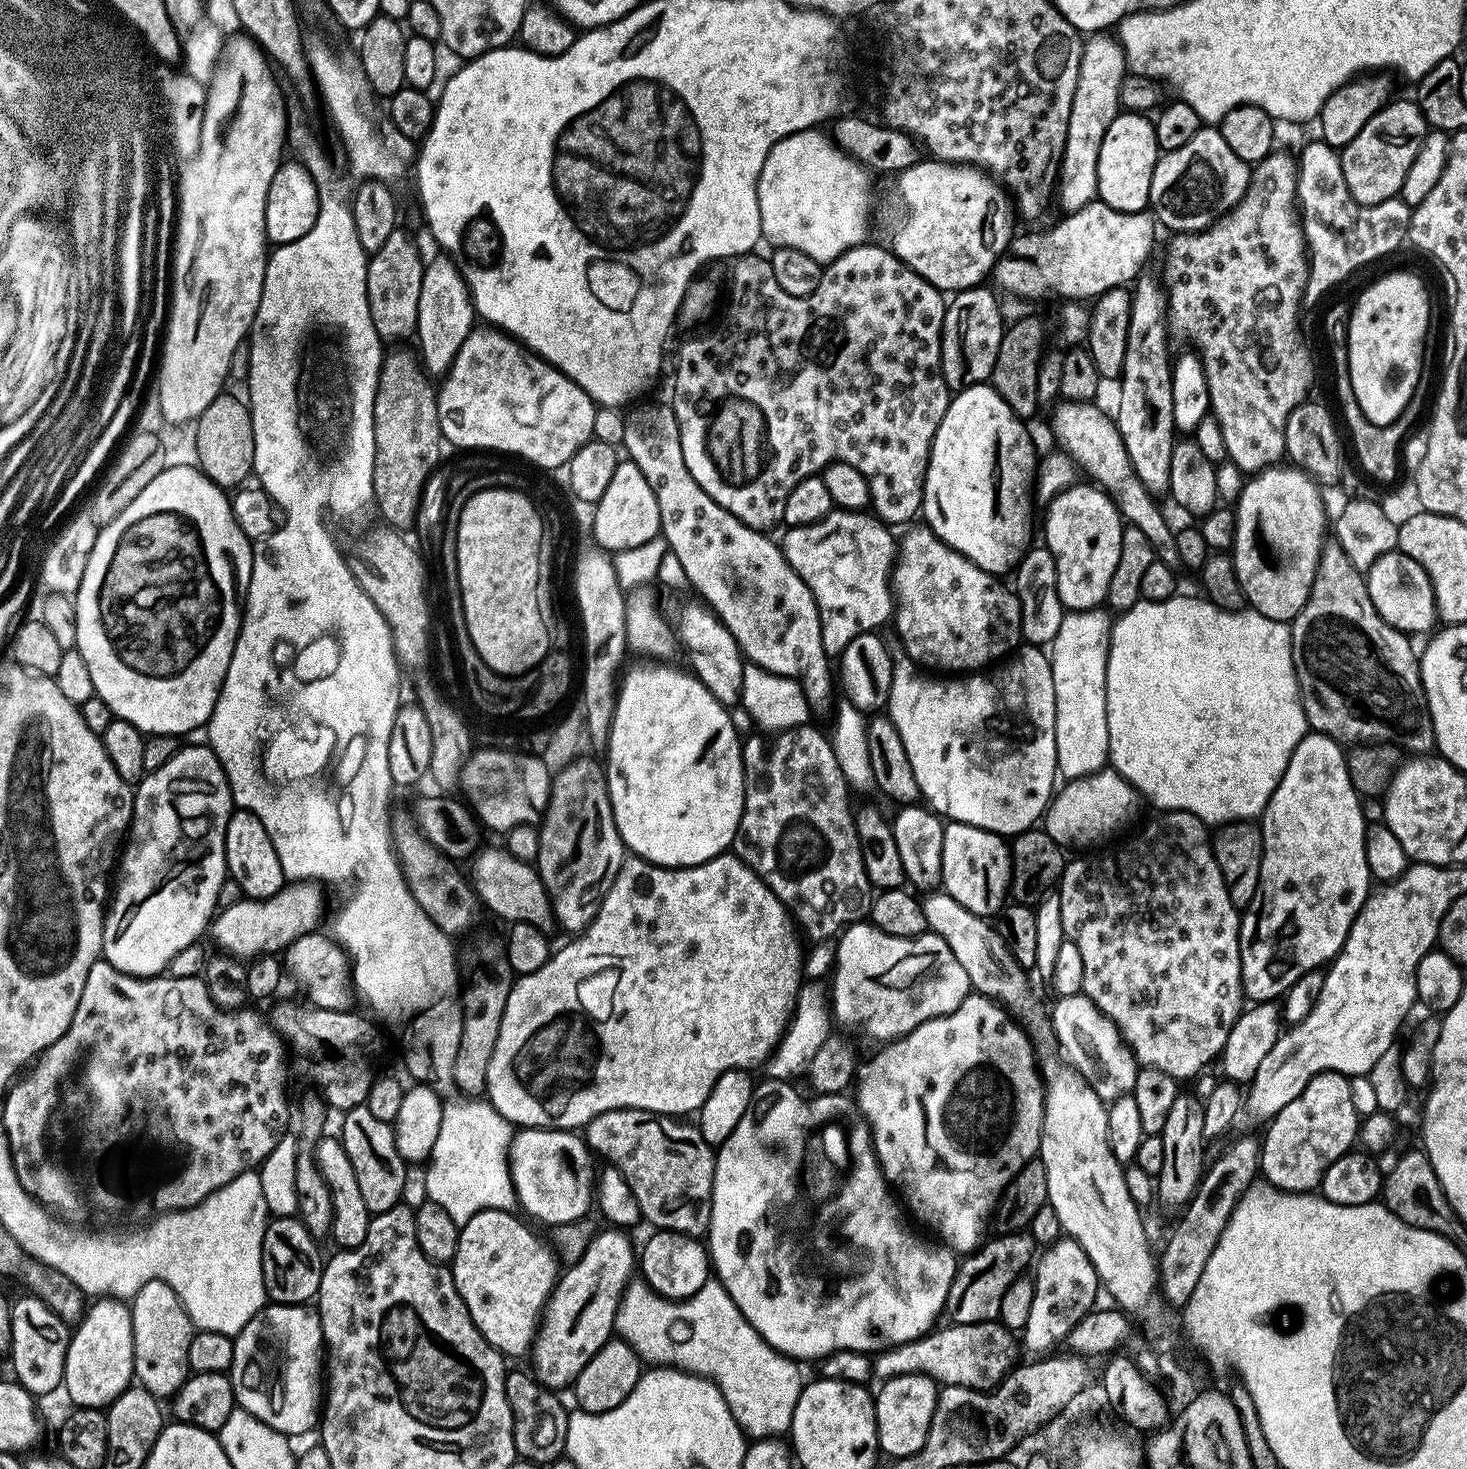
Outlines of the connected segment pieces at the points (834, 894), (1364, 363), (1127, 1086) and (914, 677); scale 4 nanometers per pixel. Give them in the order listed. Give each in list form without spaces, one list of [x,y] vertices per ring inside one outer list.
[[[801,726],[799,728],[786,728],[782,732],[777,732],[771,737],[772,744],[764,744],[760,736],[752,736],[743,741],[742,751],[744,754],[744,809],[742,818],[738,822],[736,837],[732,839],[732,848],[735,855],[740,857],[742,862],[746,862],[756,873],[764,879],[766,886],[794,917],[799,931],[805,937],[809,936],[809,941],[819,942],[821,940],[832,940],[845,926],[863,921],[871,913],[874,899],[874,889],[866,878],[866,866],[862,866],[862,850],[858,846],[858,834],[852,821],[854,812],[848,809],[848,796],[850,789],[847,780],[844,779],[842,770],[838,766],[838,758],[832,749],[832,741],[827,735],[824,736],[813,726]]]
[[[1388,272],[1385,276],[1380,276],[1360,297],[1356,300],[1356,305],[1350,308],[1348,317],[1348,369],[1350,370],[1350,386],[1354,390],[1354,398],[1362,410],[1362,414],[1376,428],[1390,426],[1406,410],[1406,402],[1410,402],[1412,396],[1417,395],[1420,378],[1423,373],[1424,339],[1427,336],[1429,320],[1424,316],[1424,304],[1430,299],[1428,288],[1412,272]]]
[[[1083,994],[1061,996],[1055,1002],[1057,1004],[1050,1008],[1052,1035],[1058,1048],[1060,1044],[1063,1059],[1073,1064],[1078,1074],[1084,1076],[1100,1100],[1111,1102],[1131,1094],[1138,1065],[1118,1026],[1110,1022],[1110,1018],[1106,1018],[1106,1014],[1102,1014],[1098,1006],[1094,1006],[1094,1002]]]
[[[1024,646],[1003,662],[997,663],[991,670],[977,670],[971,674],[957,675],[955,678],[944,678],[948,680],[939,680],[936,676],[939,675],[921,670],[916,661],[911,660],[909,656],[900,654],[892,661],[892,685],[886,705],[886,715],[894,722],[894,730],[898,730],[902,746],[906,746],[906,758],[910,758],[910,766],[914,770],[914,778],[918,781],[921,797],[937,816],[954,824],[978,826],[982,830],[990,830],[1005,838],[1028,831],[1047,813],[1050,797],[1057,787],[1056,780],[1058,781],[1054,746],[1054,678],[1049,653],[1040,646]]]

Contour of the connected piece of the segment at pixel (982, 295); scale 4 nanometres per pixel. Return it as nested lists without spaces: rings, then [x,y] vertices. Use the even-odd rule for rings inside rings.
[[[967,288],[955,293],[947,301],[942,326],[940,365],[949,389],[959,390],[991,381],[994,362],[998,362],[998,350],[1002,346],[1006,319],[1000,313],[997,293],[989,288]]]

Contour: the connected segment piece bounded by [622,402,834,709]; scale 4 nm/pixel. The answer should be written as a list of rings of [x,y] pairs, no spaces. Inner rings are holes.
[[[637,403],[631,409],[633,412],[629,411],[624,417],[626,434],[622,448],[628,451],[625,452],[627,459],[634,461],[638,470],[642,470],[646,482],[650,482],[650,490],[654,490],[654,498],[658,498],[660,531],[668,550],[679,559],[685,570],[691,591],[696,591],[701,597],[696,596],[719,617],[726,630],[730,630],[745,661],[757,659],[756,644],[760,644],[761,656],[758,660],[767,672],[799,680],[809,705],[813,709],[826,707],[832,696],[832,684],[834,688],[834,672],[828,669],[830,658],[822,646],[822,622],[814,594],[810,594],[810,586],[798,578],[794,566],[786,562],[783,547],[777,541],[775,544],[767,531],[751,528],[734,518],[730,510],[718,506],[718,502],[714,502],[714,498],[710,498],[710,494],[694,482],[694,474],[686,470],[686,458],[682,458],[682,438],[671,403],[644,403]]]

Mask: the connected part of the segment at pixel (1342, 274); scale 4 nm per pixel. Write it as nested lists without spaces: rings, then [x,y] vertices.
[[[1315,138],[1298,155],[1296,169],[1296,202],[1300,225],[1304,231],[1304,243],[1308,253],[1308,281],[1304,286],[1304,300],[1320,300],[1335,284],[1340,284],[1351,272],[1388,256],[1401,243],[1405,243],[1408,235],[1408,223],[1412,217],[1412,209],[1406,201],[1399,198],[1378,202],[1377,204],[1359,204],[1354,202],[1350,194],[1350,186],[1346,186],[1346,178],[1342,178],[1342,162],[1340,153],[1323,139]]]

